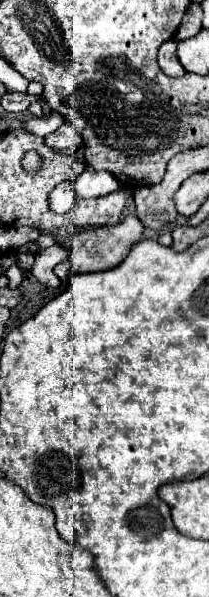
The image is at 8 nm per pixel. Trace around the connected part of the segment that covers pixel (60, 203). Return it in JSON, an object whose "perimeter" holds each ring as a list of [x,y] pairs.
{"perimeter":[[[61,182],[53,192],[51,192],[51,210],[55,210],[55,214],[67,214],[74,206],[74,196],[71,194],[71,183]]]}

